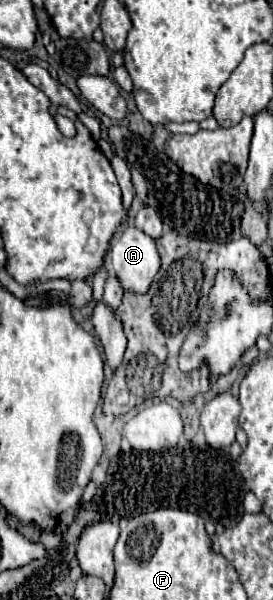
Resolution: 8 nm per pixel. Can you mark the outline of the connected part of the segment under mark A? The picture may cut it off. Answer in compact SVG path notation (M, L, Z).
M126 227L122 231L122 237L112 245L110 263L112 263L112 271L116 273L116 277L120 279L124 289L134 291L134 293L146 293L154 275L160 269L160 253L150 235L146 235L138 227Z

